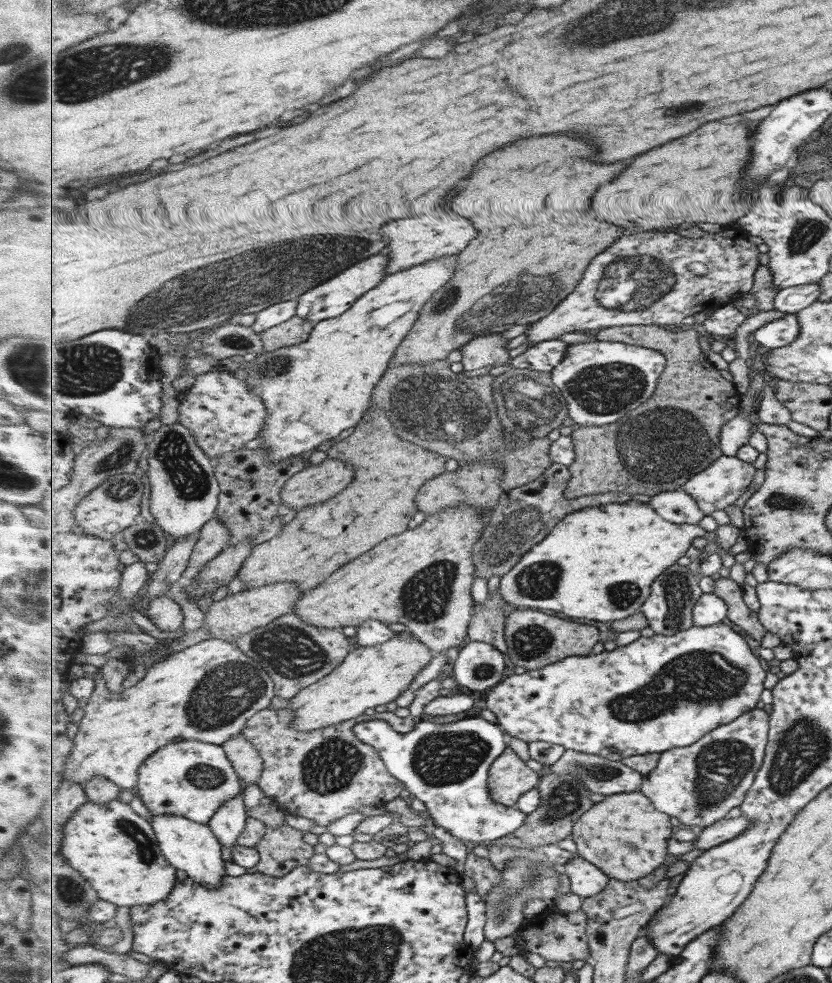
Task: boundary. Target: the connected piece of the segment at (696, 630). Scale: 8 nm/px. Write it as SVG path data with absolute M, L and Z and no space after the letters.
M722 622L711 626L694 624L687 630L671 636L662 634L655 634L651 637L640 636L627 646L617 647L612 651L603 650L595 656L569 656L569 658L564 658L562 661L542 669L527 670L521 674L511 673L505 682L500 682L498 686L486 694L485 701L487 708L495 714L498 724L505 730L507 737L514 736L527 743L550 742L551 744L559 744L559 746L563 745L566 750L597 754L603 758L620 761L623 757L655 754L655 752L663 753L667 750L691 746L700 741L705 734L711 733L712 730L728 725L730 722L736 721L742 714L757 709L761 705L761 694L765 690L765 678L767 678L767 670L763 668L761 660L749 648L747 640L739 632L735 632L731 626Z

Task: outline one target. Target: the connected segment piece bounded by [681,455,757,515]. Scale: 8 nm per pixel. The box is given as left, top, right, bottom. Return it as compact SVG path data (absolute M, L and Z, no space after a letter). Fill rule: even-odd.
M721 456L713 465L688 480L682 490L697 500L706 515L725 510L755 480L755 466L737 456Z

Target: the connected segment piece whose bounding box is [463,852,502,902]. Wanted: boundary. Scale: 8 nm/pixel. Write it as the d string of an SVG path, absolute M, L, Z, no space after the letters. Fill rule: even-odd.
M467 853L467 860L463 865L463 875L473 879L475 890L485 902L487 902L487 893L502 882L502 872L495 870L489 858L481 858L475 853Z

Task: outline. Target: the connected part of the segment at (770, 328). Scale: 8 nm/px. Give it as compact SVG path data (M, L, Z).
M785 314L754 332L755 340L769 349L779 349L791 345L799 337L801 326L798 315Z

